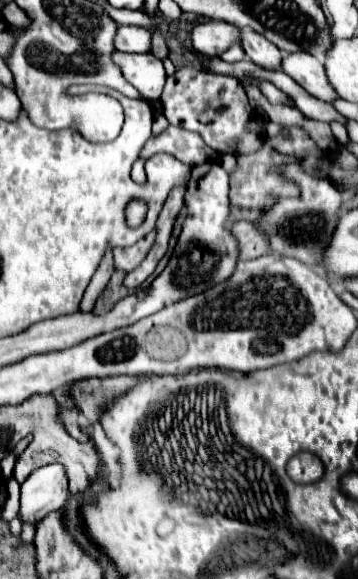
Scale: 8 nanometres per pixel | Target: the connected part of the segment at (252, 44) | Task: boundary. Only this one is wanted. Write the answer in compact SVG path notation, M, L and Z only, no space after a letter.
M247 27L241 29L243 31L243 51L247 53L247 57L269 71L279 71L281 69L281 51L267 41L263 35L257 35L255 31L249 31Z

